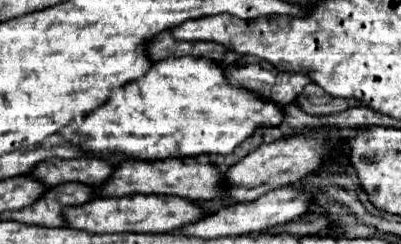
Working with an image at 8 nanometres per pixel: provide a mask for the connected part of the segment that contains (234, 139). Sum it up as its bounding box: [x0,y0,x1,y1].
[61,55,285,159]

